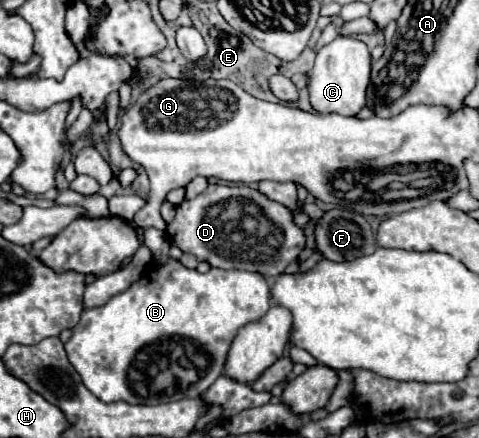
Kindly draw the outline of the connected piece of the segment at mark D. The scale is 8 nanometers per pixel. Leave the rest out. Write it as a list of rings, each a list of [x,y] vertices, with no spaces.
[[[208,185],[204,193],[176,207],[176,217],[168,223],[166,235],[172,245],[192,253],[198,261],[208,261],[220,269],[258,271],[264,277],[284,273],[284,267],[296,261],[304,249],[304,233],[292,223],[292,211],[246,185]]]

